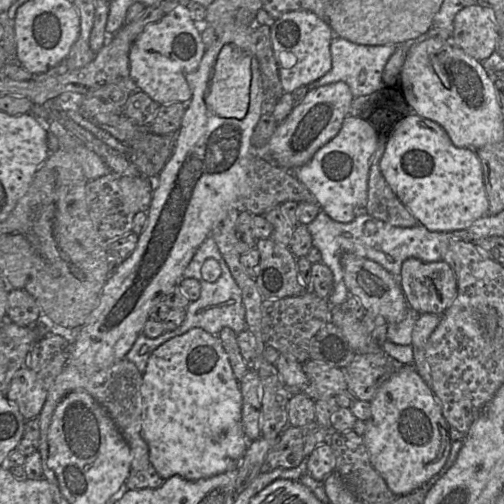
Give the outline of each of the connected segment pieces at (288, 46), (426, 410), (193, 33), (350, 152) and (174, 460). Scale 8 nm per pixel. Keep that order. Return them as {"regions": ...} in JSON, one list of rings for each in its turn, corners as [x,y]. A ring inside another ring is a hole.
{"regions":[[[[297,10],[283,14],[270,27],[270,36],[284,92],[292,93],[301,86],[308,86],[330,71],[332,67],[331,41],[334,32],[325,20],[313,12]],[[283,51],[291,52],[297,57],[296,64],[289,69],[281,65],[280,53]]],[[[423,313],[418,316],[412,331],[413,364],[403,365],[393,372],[379,387],[370,403],[371,416],[366,421],[364,445],[373,468],[397,497],[410,494],[435,477],[445,465],[451,450],[452,441],[448,434],[450,426],[443,417],[437,397],[431,390],[430,366],[425,356],[426,343],[440,320],[441,315],[438,314]]],[[[177,6],[159,21],[149,24],[129,49],[129,74],[138,90],[160,105],[189,102],[191,79],[205,53],[201,34],[188,7]]],[[[348,115],[339,133],[323,145],[308,163],[292,171],[314,195],[321,210],[333,220],[349,223],[365,211],[370,165],[378,137],[379,133],[369,119]]],[[[191,328],[186,333],[176,336],[155,349],[148,359],[146,369],[142,374],[141,385],[141,427],[142,437],[149,447],[149,459],[159,476],[167,480],[178,475],[188,481],[197,481],[209,478],[228,470],[238,469],[242,458],[249,446],[249,440],[244,433],[242,425],[242,393],[239,381],[235,378],[229,358],[223,344],[217,335],[208,333],[202,328]]]]}

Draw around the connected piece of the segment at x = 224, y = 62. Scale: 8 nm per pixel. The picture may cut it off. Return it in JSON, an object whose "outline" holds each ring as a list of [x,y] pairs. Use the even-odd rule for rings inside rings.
{"outline":[[[223,45],[214,60],[213,78],[210,92],[206,97],[207,108],[223,118],[243,119],[248,111],[251,83],[251,57],[238,46]]]}

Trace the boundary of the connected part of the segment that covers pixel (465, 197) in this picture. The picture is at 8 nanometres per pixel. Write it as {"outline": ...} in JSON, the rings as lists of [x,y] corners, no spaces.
{"outline":[[[418,115],[402,117],[388,136],[381,172],[418,223],[430,231],[468,229],[487,214],[489,201],[476,151],[456,147],[438,123]]]}

